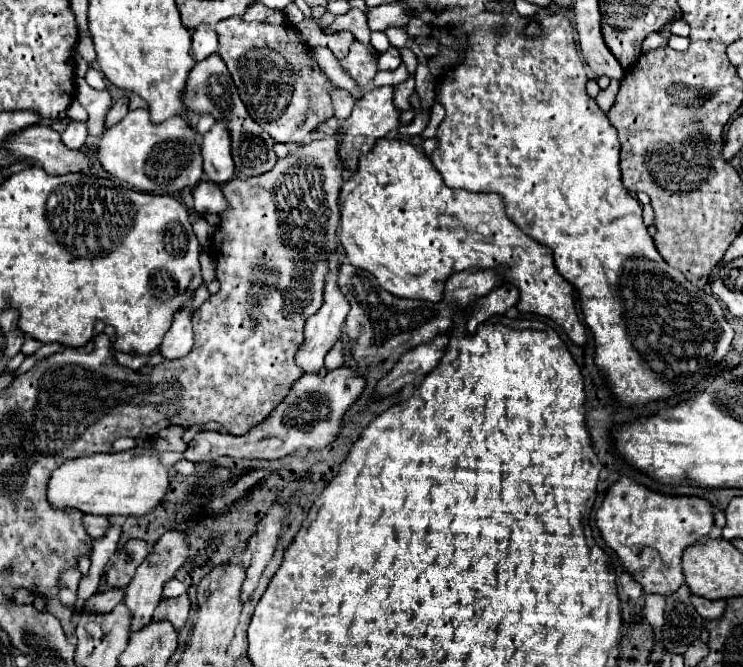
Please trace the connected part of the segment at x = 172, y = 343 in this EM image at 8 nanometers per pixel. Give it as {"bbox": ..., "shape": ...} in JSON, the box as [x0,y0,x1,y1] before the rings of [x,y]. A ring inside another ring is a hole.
{"bbox":[162,298,194,360],"shape":[[[192,298],[174,314],[170,330],[164,334],[162,340],[162,356],[172,360],[172,358],[182,358],[192,350],[194,346],[194,330],[192,330]]]}

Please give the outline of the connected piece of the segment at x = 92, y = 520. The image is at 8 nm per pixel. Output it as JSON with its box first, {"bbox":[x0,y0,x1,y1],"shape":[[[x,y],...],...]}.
{"bbox":[84,516,108,538],"shape":[[[84,516],[84,528],[88,530],[88,534],[92,538],[100,538],[106,534],[108,530],[108,518],[100,518],[100,516]]]}

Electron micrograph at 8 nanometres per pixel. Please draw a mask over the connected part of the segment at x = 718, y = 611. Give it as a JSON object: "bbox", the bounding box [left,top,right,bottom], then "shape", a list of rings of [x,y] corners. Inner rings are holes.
{"bbox":[692,596,726,620],"shape":[[[692,596],[692,604],[694,604],[696,612],[706,620],[720,618],[724,614],[724,608],[726,608],[726,600],[708,600],[702,596]]]}

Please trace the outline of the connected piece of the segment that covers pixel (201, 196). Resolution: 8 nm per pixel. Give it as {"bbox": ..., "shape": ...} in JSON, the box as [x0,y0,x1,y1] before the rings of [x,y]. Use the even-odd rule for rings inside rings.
{"bbox":[192,182,230,214],"shape":[[[200,182],[200,186],[194,188],[192,196],[194,196],[196,212],[200,212],[200,214],[204,214],[204,212],[222,214],[230,208],[228,200],[222,194],[222,188],[218,184],[212,184],[212,182]]]}

